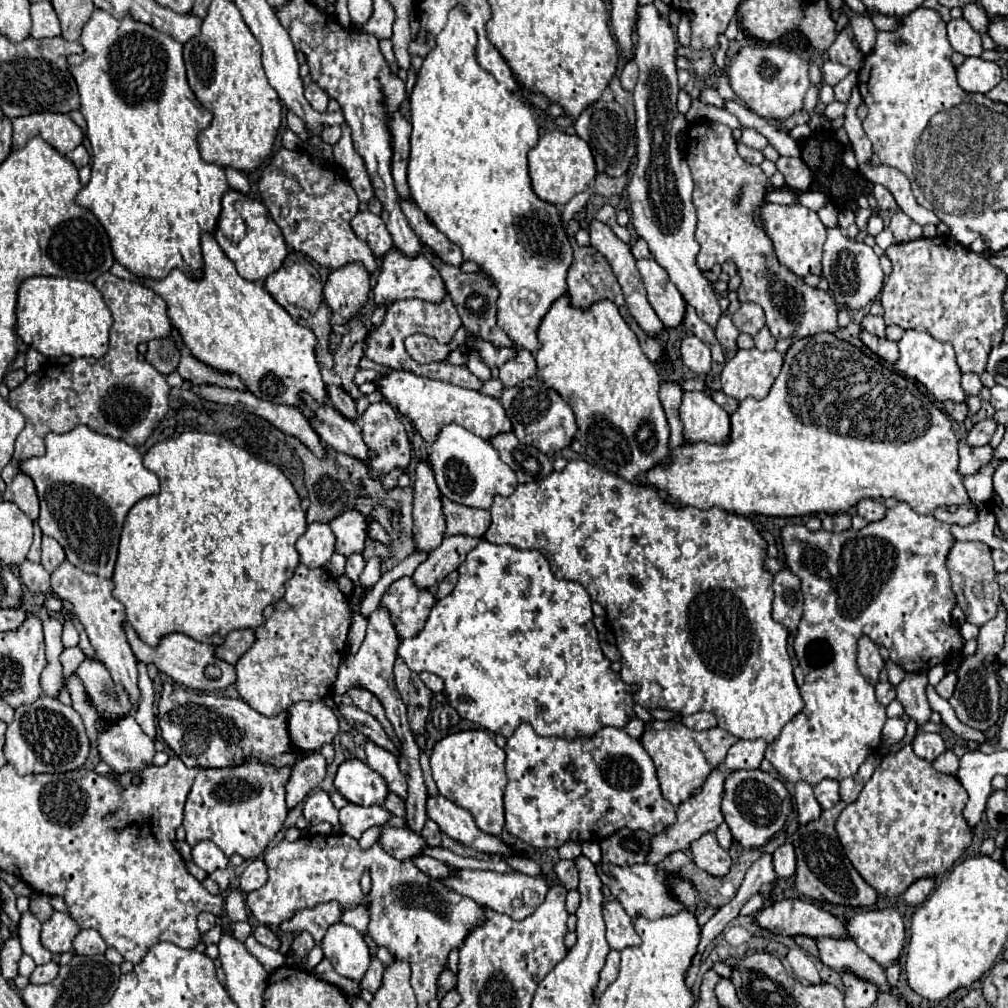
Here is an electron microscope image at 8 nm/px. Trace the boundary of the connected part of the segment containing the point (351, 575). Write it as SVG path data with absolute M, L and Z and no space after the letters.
M354 553L354 557L348 557L348 561L346 561L346 573L344 575L350 581L358 581L362 569L364 569L364 559L360 553Z

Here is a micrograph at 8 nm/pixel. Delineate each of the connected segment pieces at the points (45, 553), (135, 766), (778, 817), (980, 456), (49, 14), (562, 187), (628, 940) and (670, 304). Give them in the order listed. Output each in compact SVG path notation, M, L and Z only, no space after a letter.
M44 537L42 539L42 561L40 561L42 567L48 573L54 573L62 561L64 561L64 549L58 545L58 541Z
M132 715L118 717L118 719L110 721L110 725L98 733L98 755L104 763L108 763L118 773L122 773L122 771L134 771L136 773L138 769L152 763L154 753L156 753L154 741L142 731L142 727L136 723L136 719Z
M760 769L750 771L732 771L726 779L724 801L722 801L724 819L732 831L732 837L742 847L762 847L780 831L786 829L786 823L792 815L792 799L784 783L764 773Z
M964 437L958 439L958 451L960 451L960 475L970 475L970 473L976 473L982 465L986 465L986 461L990 461L994 449L990 445L984 445L984 447L970 447L966 443Z
M50 1L32 3L32 37L56 37L60 35L60 21Z
M550 131L540 137L538 145L528 153L532 189L542 201L554 205L566 205L574 195L586 191L596 177L596 161L590 145L578 135L568 135L564 131Z
M610 901L604 905L604 923L608 929L606 939L612 949L622 951L626 947L636 947L642 943L642 939L634 931L632 917L624 911L618 901Z
M640 259L636 267L646 285L648 301L654 307L660 321L666 327L678 327L682 323L686 301L676 289L676 285L670 281L668 273L654 259Z

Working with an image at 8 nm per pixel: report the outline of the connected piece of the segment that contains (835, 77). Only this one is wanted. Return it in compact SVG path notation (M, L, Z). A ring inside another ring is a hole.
M826 61L826 63L822 65L822 77L824 77L824 83L828 83L828 85L832 85L832 87L834 87L838 81L842 81L848 73L850 73L850 69L844 67L844 65L840 65L840 63Z

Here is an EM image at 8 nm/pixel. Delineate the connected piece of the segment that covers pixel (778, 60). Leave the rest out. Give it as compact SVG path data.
M772 43L742 47L738 55L728 61L726 73L732 91L760 117L774 121L784 121L790 115L798 113L802 109L802 99L810 87L808 61L796 55L794 51L788 51Z

